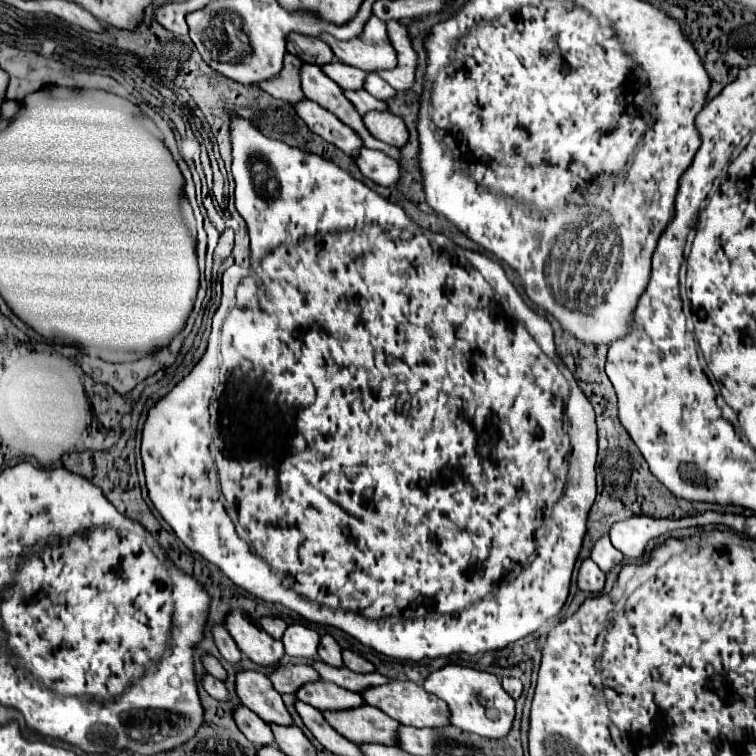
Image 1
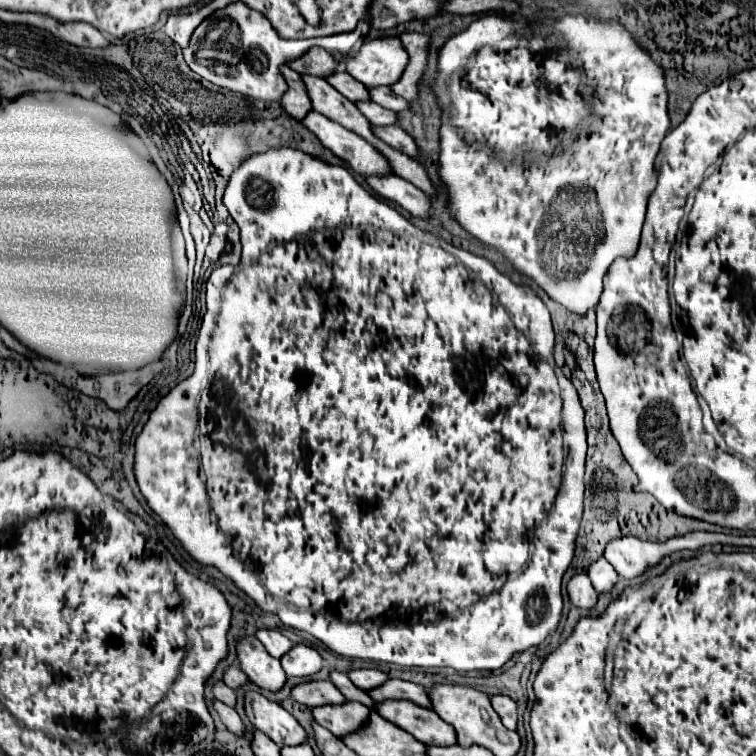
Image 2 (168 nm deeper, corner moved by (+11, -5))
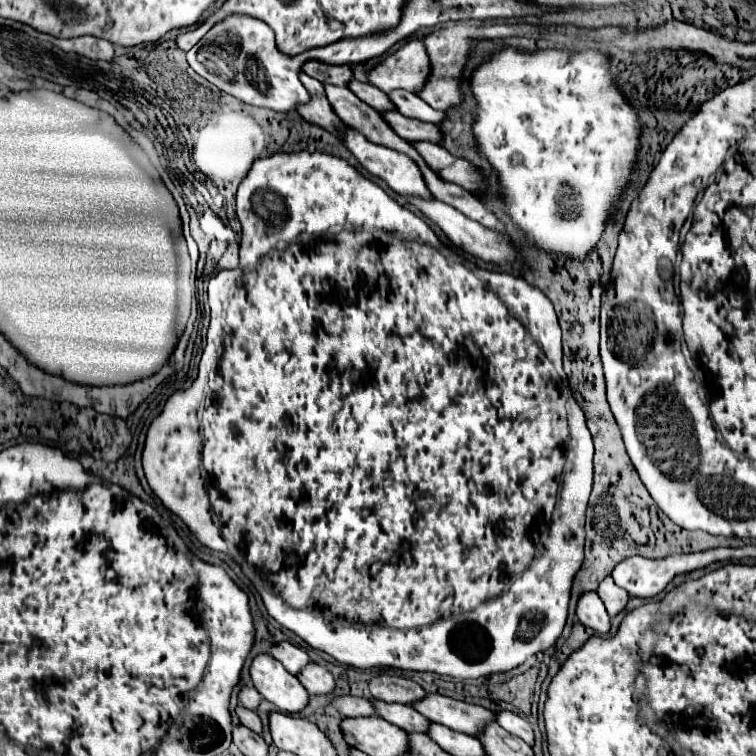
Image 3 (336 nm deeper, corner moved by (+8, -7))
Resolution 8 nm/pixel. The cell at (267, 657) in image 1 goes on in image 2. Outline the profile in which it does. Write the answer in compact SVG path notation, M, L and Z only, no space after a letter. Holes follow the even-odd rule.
M244 636L236 644L236 654L240 668L246 672L246 676L266 690L280 690L286 682L286 674L280 666L280 660L272 658L260 642L256 642L256 636Z

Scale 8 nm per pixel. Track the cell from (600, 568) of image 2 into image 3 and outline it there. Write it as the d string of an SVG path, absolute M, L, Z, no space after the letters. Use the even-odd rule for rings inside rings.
M607 576L599 584L599 590L597 592L599 592L599 596L601 596L601 600L603 600L603 604L605 604L605 608L607 608L607 612L609 612L611 618L615 618L621 610L625 610L627 602L629 602L629 594L623 588L619 588L611 580L611 576Z

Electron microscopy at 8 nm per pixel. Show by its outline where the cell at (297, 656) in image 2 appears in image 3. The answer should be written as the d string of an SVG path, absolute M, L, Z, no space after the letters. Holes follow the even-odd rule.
M309 664L307 668L301 670L301 674L297 676L301 680L301 684L307 688L309 694L331 694L335 690L335 678L329 670L325 670L319 664Z

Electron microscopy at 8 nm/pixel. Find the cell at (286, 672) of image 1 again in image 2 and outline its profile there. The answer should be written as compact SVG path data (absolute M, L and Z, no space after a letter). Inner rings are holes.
M312 680L302 682L290 690L290 698L306 704L306 706L322 706L322 704L342 704L346 698L330 680Z

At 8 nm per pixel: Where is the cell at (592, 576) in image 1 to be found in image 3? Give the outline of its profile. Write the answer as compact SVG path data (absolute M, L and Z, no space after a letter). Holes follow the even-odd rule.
M585 592L581 596L577 602L577 618L583 626L593 628L597 634L607 634L611 628L611 618L597 592Z

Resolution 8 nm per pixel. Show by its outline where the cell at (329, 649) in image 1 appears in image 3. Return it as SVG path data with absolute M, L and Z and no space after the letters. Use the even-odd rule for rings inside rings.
M371 700L375 704L375 710L381 718L385 718L391 724L397 724L399 728L407 732L419 732L427 734L427 728L431 726L431 720L427 720L423 714L415 712L415 708L405 704L385 704L381 700Z

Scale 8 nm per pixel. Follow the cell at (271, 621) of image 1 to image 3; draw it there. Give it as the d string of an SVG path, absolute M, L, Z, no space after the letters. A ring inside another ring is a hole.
M279 642L271 648L271 656L275 660L279 660L287 672L291 672L293 676L297 676L301 672L301 668L305 668L311 660L307 656L307 652L299 650L297 646L289 644L289 642Z

